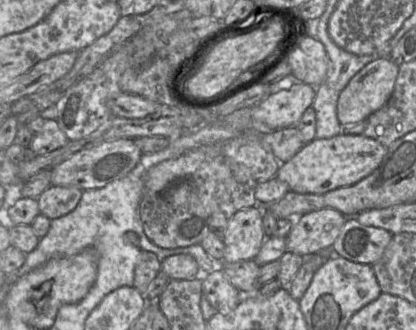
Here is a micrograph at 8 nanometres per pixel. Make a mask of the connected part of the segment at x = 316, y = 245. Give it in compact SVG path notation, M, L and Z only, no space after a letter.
M332 208L297 217L286 238L286 250L306 256L332 248L347 219L343 213Z

